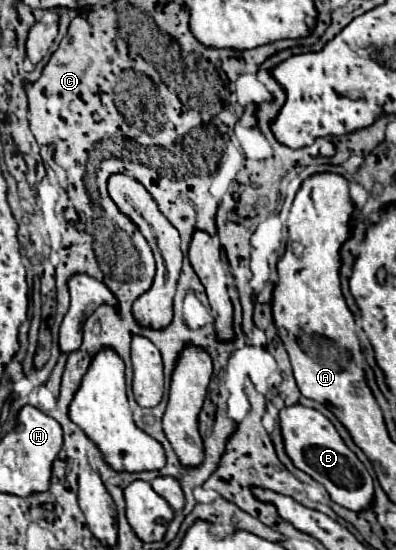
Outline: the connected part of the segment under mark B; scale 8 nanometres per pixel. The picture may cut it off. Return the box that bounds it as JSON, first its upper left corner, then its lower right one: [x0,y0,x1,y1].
[280,406,374,510]

